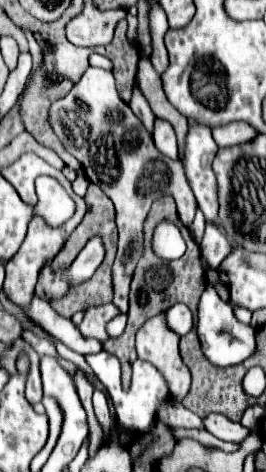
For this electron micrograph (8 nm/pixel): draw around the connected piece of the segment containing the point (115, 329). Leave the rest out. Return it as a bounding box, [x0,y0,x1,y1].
[108,314,126,338]

